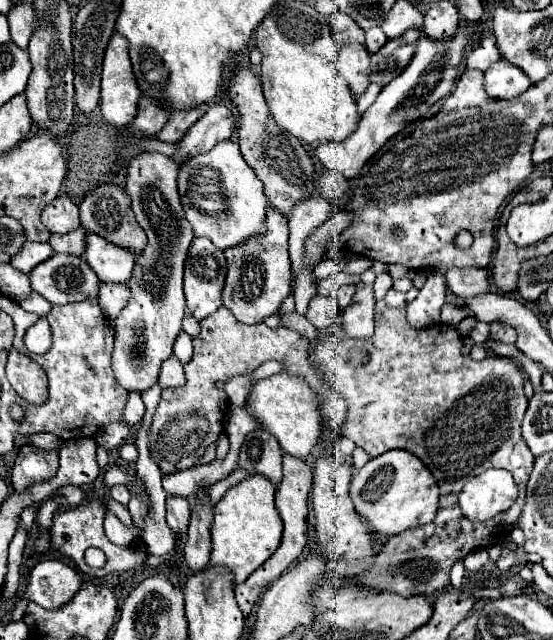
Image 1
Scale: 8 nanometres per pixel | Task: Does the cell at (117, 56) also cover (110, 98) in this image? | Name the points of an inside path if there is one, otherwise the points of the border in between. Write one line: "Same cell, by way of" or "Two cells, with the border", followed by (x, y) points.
Same cell, by way of (117, 78)

